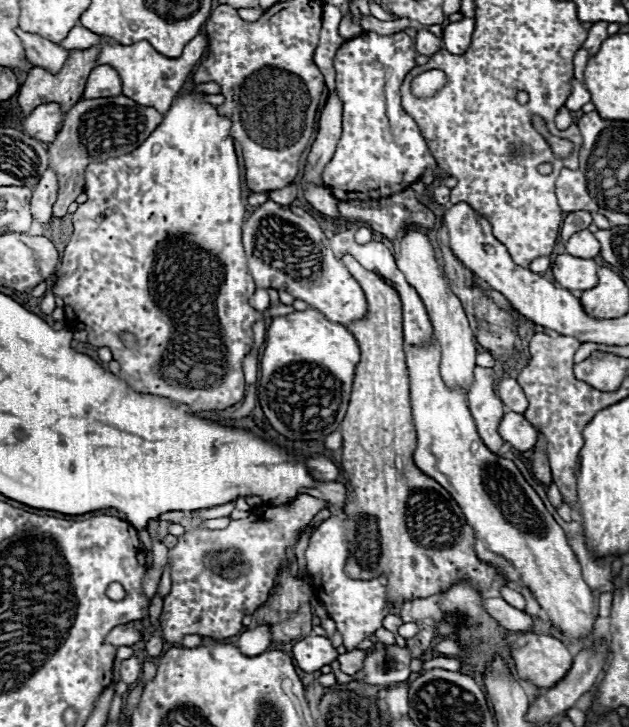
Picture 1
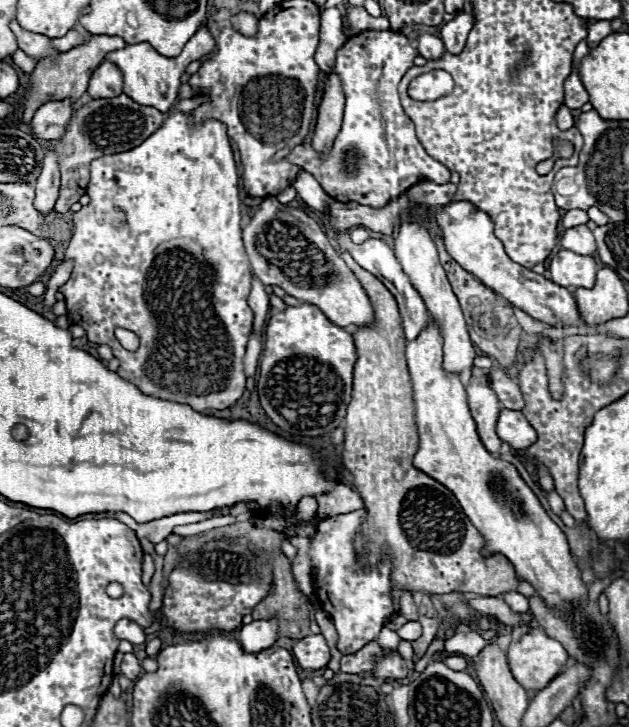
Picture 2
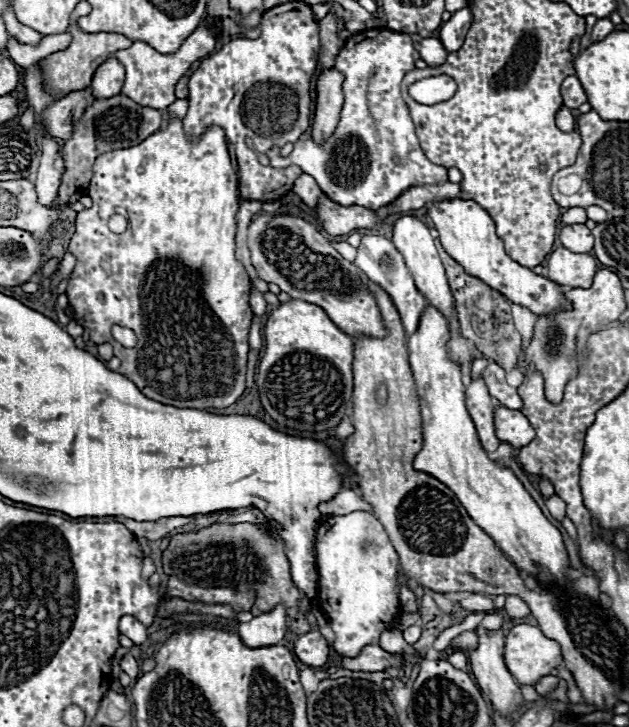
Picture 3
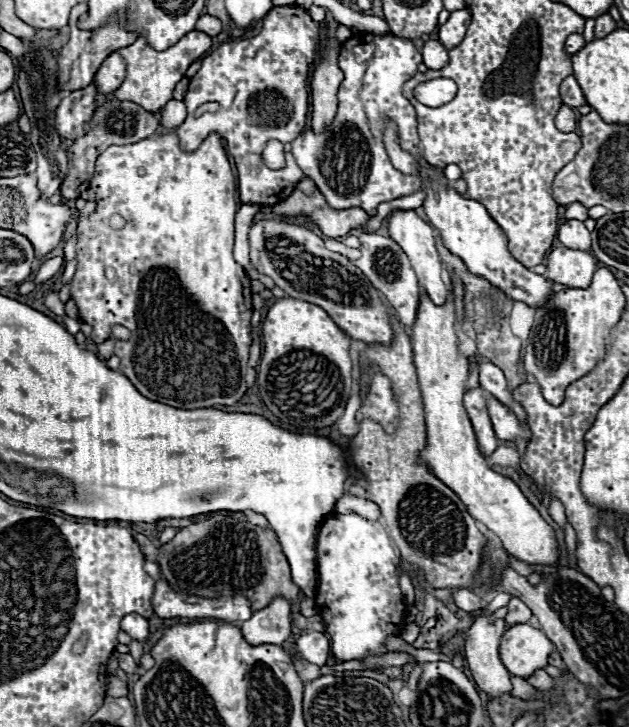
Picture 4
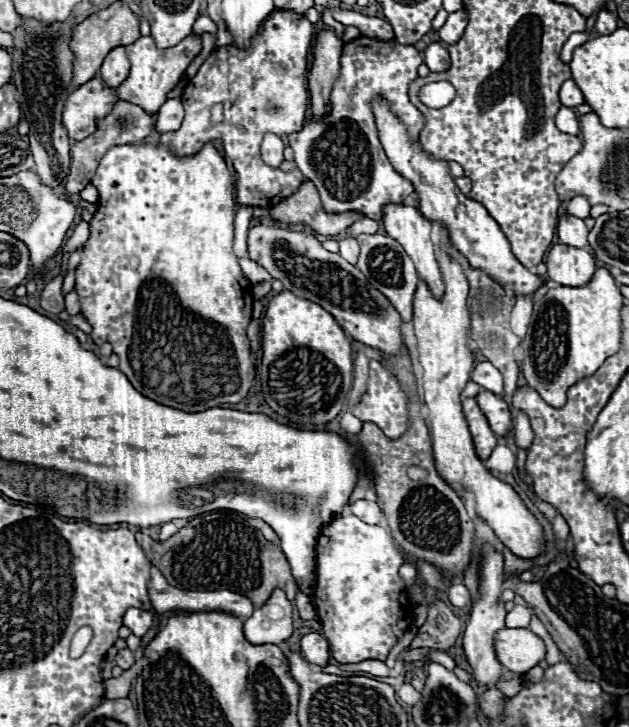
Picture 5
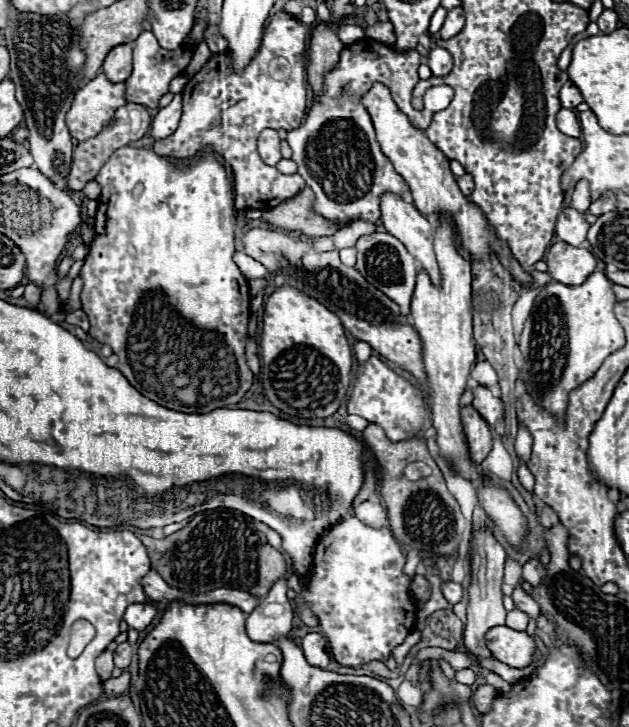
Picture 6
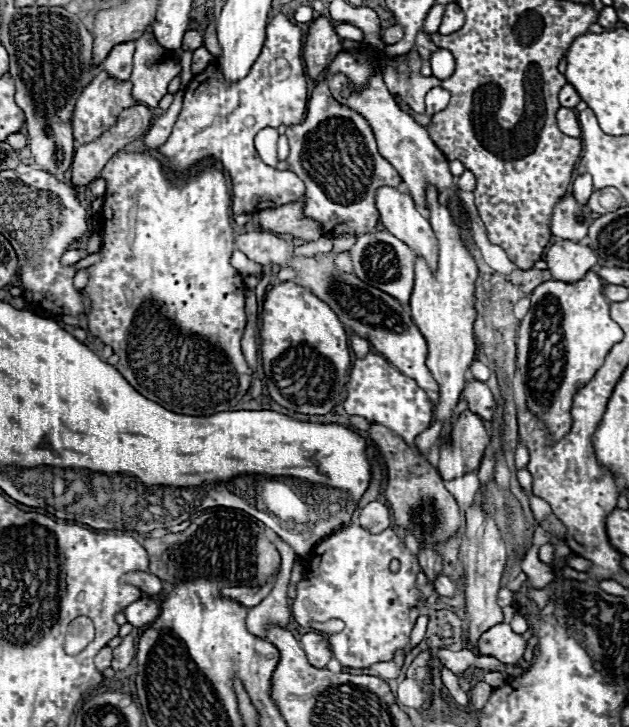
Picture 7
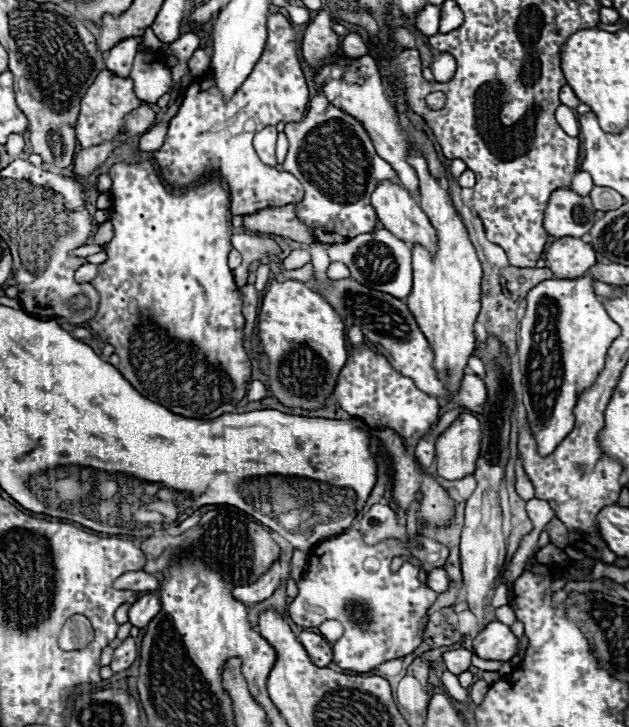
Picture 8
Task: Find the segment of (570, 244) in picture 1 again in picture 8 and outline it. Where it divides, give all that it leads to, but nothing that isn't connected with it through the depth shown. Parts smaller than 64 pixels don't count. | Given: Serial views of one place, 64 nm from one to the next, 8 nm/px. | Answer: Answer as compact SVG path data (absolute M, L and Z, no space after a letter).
M572 188L554 190L544 212L544 228L554 238L582 238L596 222L590 196L578 196Z

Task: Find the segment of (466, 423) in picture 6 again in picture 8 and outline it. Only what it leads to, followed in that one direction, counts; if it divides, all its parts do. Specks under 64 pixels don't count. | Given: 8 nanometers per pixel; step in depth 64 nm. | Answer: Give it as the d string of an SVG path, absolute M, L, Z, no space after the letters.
M460 414L434 442L436 474L444 480L460 480L474 472L480 452L482 428L476 416Z

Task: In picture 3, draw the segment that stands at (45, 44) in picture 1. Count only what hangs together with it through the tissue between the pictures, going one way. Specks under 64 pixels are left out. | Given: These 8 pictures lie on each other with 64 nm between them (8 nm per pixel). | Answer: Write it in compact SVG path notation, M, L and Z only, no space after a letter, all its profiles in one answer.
M6 8L6 10L4 10L2 20L4 20L4 24L6 24L6 30L8 30L18 42L22 42L22 44L38 44L38 42L40 42L42 34L38 34L36 30L30 30L28 26L22 26L22 24L16 20L12 8Z

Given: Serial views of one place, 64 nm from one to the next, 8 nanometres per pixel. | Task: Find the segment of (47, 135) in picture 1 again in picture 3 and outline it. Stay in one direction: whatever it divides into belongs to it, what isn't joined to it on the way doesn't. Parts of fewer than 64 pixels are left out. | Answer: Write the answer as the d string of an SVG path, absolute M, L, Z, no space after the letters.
M80 90L80 92L70 92L68 96L56 100L44 114L42 114L42 124L46 130L62 140L68 140L76 122L82 118L88 106L92 106L94 96L92 90Z

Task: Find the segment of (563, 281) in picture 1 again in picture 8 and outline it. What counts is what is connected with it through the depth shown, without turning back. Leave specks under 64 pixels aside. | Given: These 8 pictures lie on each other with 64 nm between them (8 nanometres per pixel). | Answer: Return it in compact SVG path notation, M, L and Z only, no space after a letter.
M560 238L546 250L546 264L556 278L580 278L596 264L596 252L580 238Z

